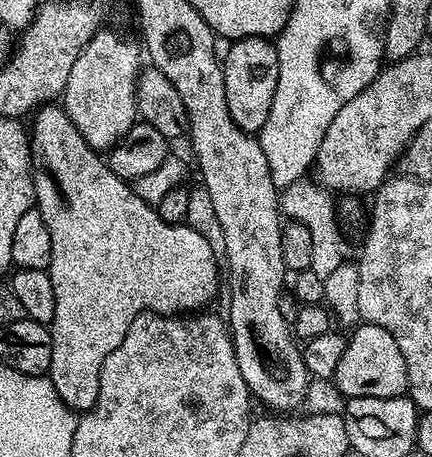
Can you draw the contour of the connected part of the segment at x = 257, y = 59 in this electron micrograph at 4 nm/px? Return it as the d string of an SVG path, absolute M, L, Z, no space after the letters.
M239 37L232 42L229 50L224 50L223 83L227 91L227 111L231 111L231 119L235 119L235 127L250 135L260 134L267 123L267 115L271 115L271 103L275 99L275 87L279 83L279 55L277 46L272 40L263 37Z

